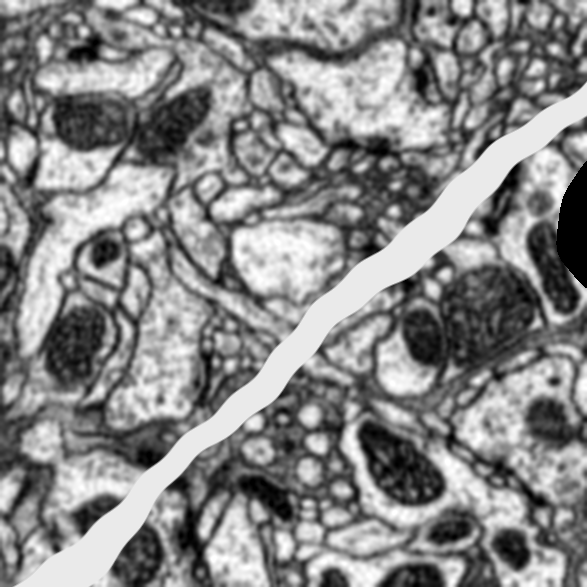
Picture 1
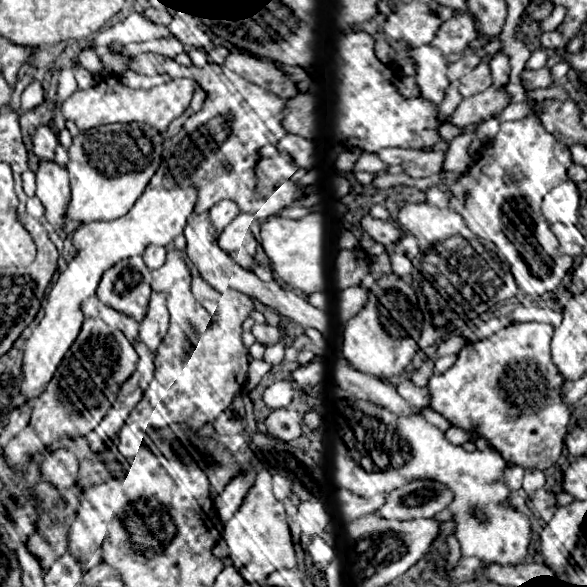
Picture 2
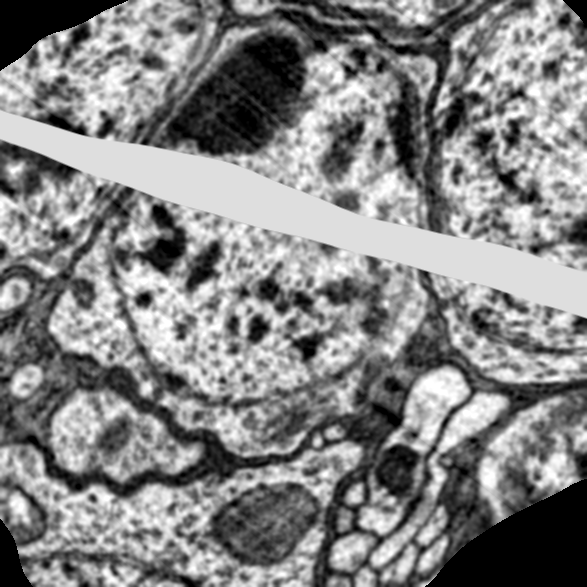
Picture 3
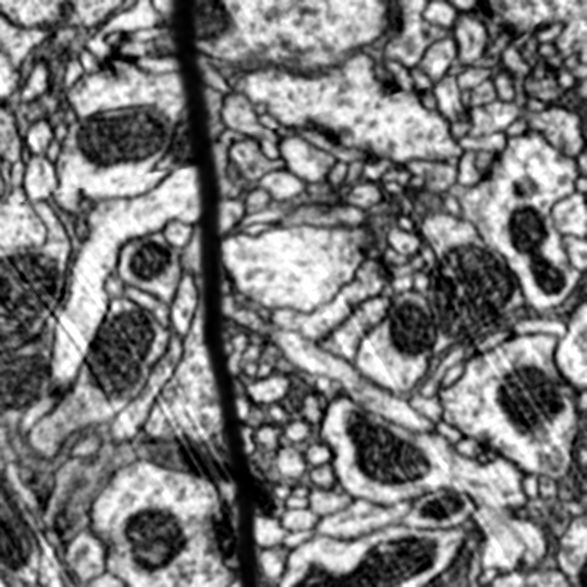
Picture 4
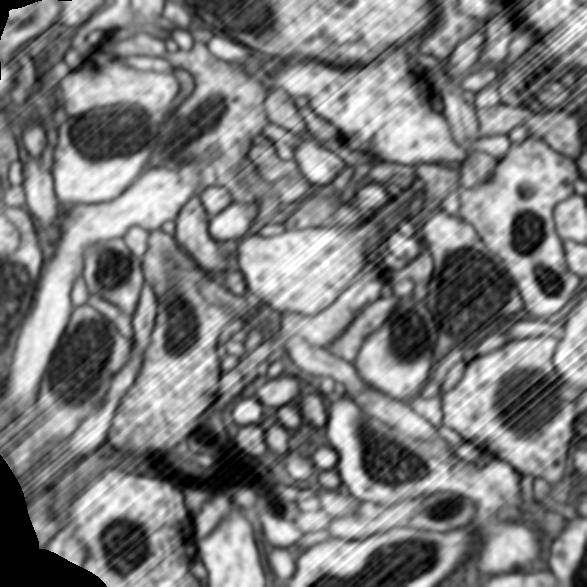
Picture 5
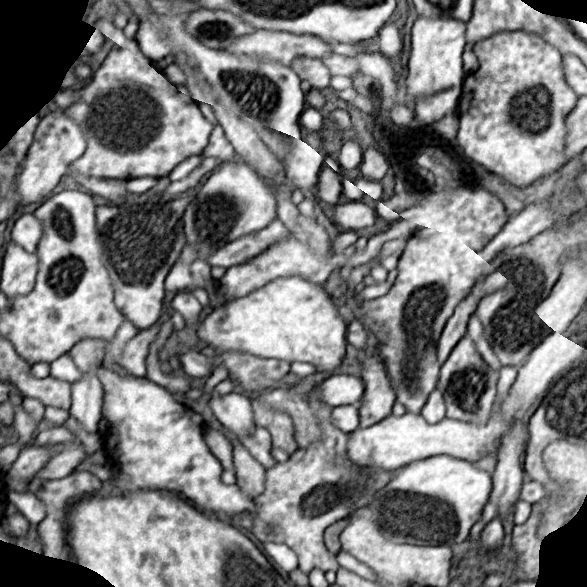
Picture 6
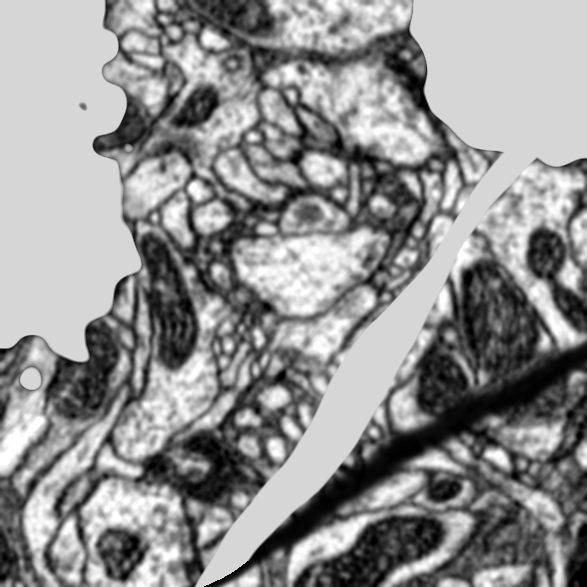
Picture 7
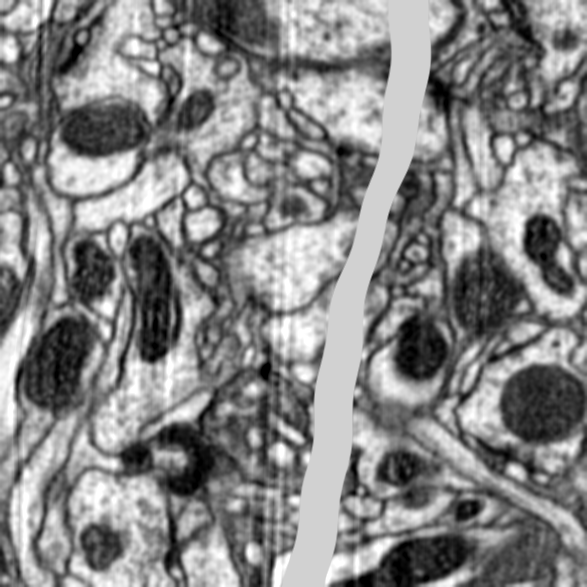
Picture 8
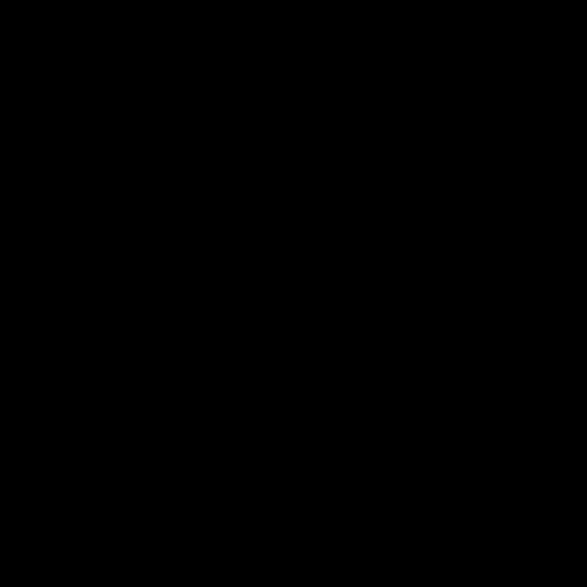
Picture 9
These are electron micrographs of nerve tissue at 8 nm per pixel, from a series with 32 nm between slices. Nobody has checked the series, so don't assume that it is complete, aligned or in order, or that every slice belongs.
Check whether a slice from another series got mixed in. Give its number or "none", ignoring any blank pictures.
3

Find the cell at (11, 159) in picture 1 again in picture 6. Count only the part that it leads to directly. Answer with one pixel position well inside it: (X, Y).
(507, 475)

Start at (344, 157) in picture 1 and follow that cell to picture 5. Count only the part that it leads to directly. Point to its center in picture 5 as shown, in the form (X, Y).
(343, 181)

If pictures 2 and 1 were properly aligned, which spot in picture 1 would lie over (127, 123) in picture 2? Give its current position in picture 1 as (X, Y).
(102, 93)

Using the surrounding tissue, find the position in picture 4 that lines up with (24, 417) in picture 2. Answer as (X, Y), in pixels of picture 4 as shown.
(57, 395)

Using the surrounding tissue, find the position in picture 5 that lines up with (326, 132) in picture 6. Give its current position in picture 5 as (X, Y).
(307, 452)

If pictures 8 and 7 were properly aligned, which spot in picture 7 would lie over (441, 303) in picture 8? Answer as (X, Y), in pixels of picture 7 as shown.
(457, 335)

